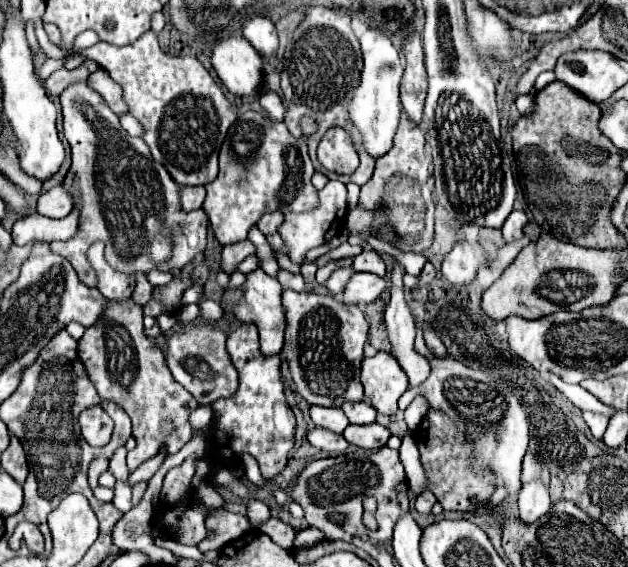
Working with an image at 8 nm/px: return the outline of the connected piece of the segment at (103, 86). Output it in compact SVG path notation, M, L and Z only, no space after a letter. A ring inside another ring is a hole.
M96 70L94 74L90 74L88 76L88 86L92 88L92 90L96 90L106 102L108 102L108 106L118 114L118 116L124 116L124 114L128 114L128 106L126 106L126 102L124 102L124 96L122 96L122 88L120 88L120 84L116 84L112 78L110 78L110 74L106 72L106 70Z

